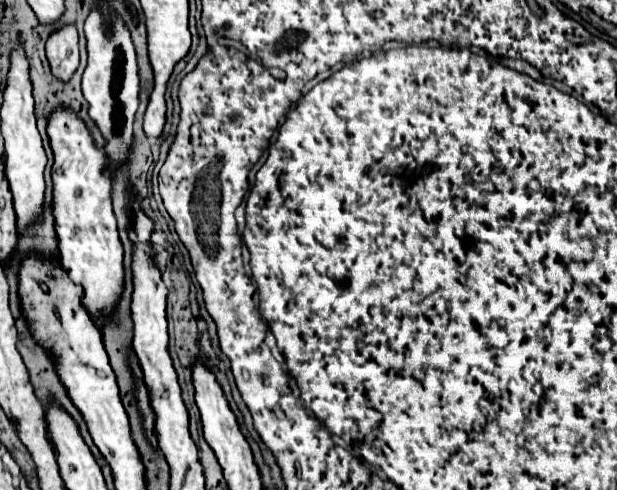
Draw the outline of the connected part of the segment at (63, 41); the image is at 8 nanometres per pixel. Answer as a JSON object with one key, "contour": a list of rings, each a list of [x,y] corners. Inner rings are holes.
{"contour":[[[63,25],[61,29],[53,31],[47,39],[47,59],[51,63],[53,75],[65,81],[71,79],[79,65],[79,43],[77,43],[77,29],[75,25]]]}

